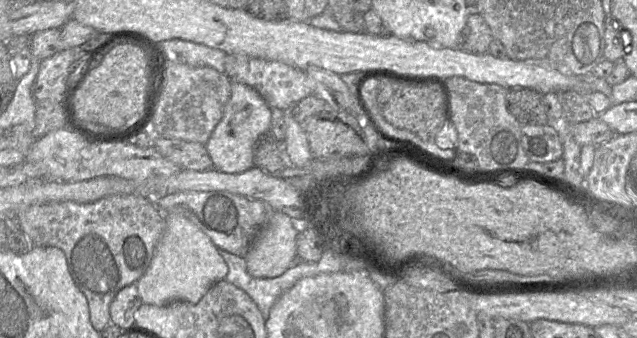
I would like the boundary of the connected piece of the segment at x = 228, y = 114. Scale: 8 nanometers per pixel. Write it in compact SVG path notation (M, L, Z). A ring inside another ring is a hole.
M231 82L231 95L224 107L223 117L215 127L205 147L213 168L229 173L242 173L254 166L254 153L258 142L269 134L271 107L253 88Z

